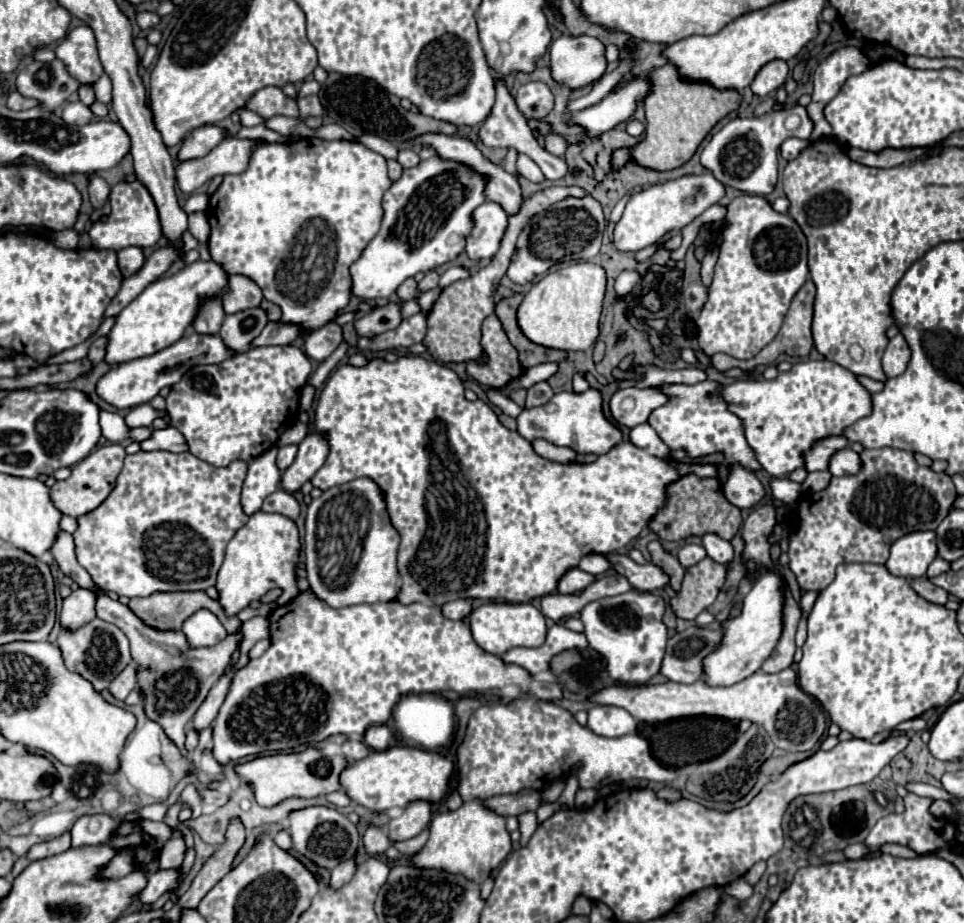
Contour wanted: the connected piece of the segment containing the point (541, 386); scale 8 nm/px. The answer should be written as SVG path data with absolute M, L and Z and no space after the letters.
M537 383L537 385L533 385L527 391L527 403L525 403L525 407L545 405L551 397L553 397L553 389L549 387L549 383Z

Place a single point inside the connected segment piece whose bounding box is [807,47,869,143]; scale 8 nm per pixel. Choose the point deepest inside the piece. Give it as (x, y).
(835, 70)

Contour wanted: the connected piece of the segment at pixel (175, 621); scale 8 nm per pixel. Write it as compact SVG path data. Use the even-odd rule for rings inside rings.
M205 591L153 593L149 597L133 597L129 607L137 613L137 617L157 629L181 629L183 621L203 607L221 615L221 605L209 599Z

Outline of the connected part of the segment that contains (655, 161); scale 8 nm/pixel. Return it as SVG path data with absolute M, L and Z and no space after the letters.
M667 63L659 69L653 69L649 73L649 79L653 81L651 95L643 101L645 107L645 139L631 147L631 149L619 149L613 153L613 167L621 167L627 159L635 159L639 165L657 169L657 171L669 171L675 167L681 167L687 163L705 135L731 111L735 111L743 97L735 89L715 89L709 83L701 81L687 81L679 75L677 67L673 63Z

